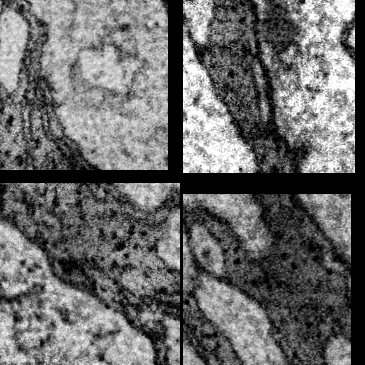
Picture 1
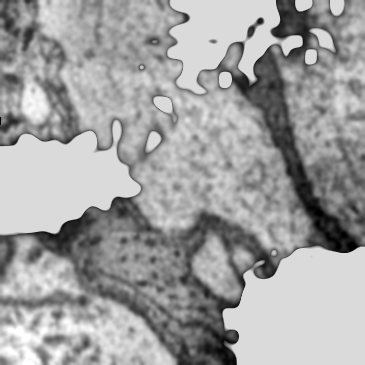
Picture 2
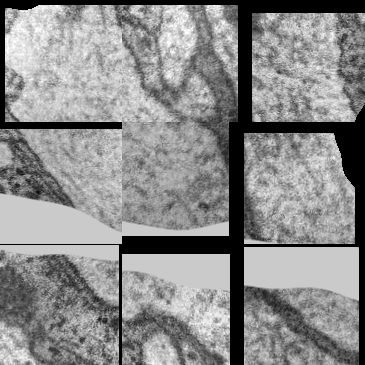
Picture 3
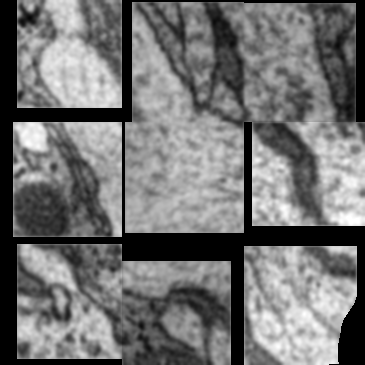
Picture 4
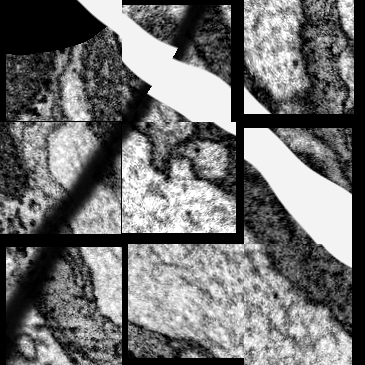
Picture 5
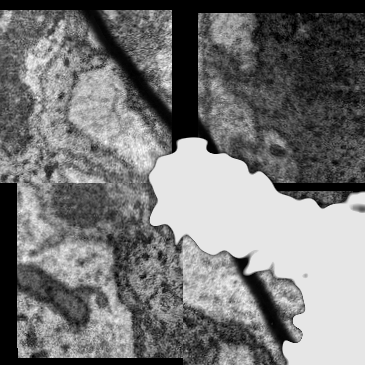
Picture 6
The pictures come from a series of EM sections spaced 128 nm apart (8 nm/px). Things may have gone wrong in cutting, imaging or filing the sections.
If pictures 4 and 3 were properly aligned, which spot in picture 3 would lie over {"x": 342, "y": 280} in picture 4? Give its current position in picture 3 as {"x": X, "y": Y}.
{"x": 334, "y": 349}

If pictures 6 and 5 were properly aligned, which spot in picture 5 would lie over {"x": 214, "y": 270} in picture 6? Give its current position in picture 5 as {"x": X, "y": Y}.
{"x": 175, "y": 306}

